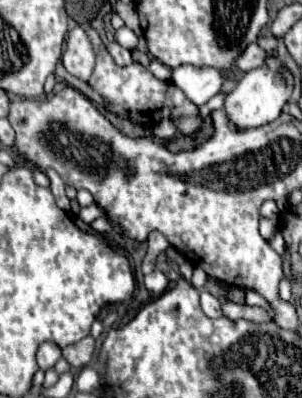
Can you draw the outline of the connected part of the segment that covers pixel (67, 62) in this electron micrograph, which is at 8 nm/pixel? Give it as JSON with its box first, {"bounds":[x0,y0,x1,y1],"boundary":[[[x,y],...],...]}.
{"bounds":[63,25,95,81],"boundary":[[[79,25],[75,29],[71,29],[67,35],[67,43],[65,43],[65,51],[63,51],[63,65],[73,77],[77,77],[81,81],[87,81],[93,73],[93,67],[95,67],[93,47],[91,47],[85,31]]]}

